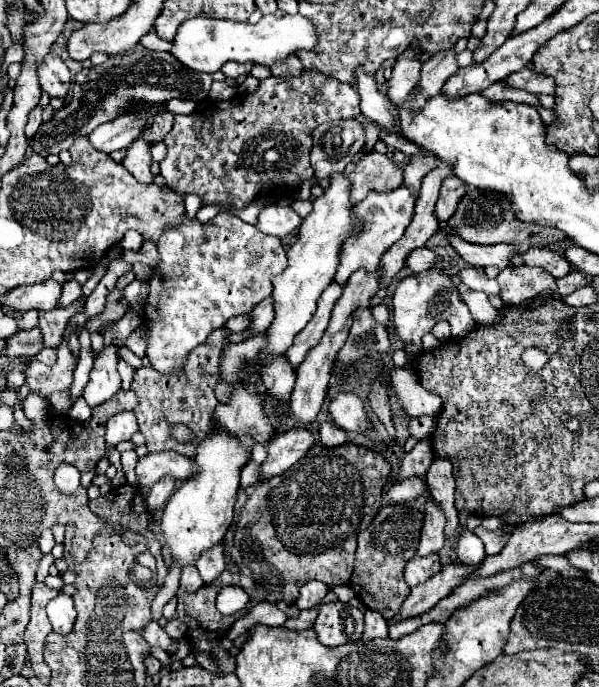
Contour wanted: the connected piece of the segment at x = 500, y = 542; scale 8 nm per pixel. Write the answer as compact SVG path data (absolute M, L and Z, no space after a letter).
M478 526L474 533L479 536L485 544L485 552L487 555L498 554L505 544L507 544L504 538L503 529L499 529L499 532L490 532L485 530L482 526Z

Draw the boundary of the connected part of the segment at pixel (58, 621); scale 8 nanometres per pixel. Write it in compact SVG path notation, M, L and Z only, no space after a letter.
M61 591L61 595L57 595L53 601L49 601L47 615L49 615L49 621L51 621L55 633L59 633L59 635L71 633L71 629L75 625L75 617L77 617L71 595Z

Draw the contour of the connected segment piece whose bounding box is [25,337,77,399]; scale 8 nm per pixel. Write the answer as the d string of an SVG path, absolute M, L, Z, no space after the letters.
M65 337L61 339L61 343L57 347L57 359L59 361L55 365L51 365L51 367L39 363L37 359L27 365L25 377L29 377L31 391L37 391L37 393L41 393L43 397L49 399L53 391L63 391L63 389L71 387L77 357L69 349Z

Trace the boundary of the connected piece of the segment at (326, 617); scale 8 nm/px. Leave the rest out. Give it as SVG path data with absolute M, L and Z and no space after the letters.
M343 601L323 603L313 629L317 631L319 641L327 647L353 643L361 639L363 633L363 611Z

